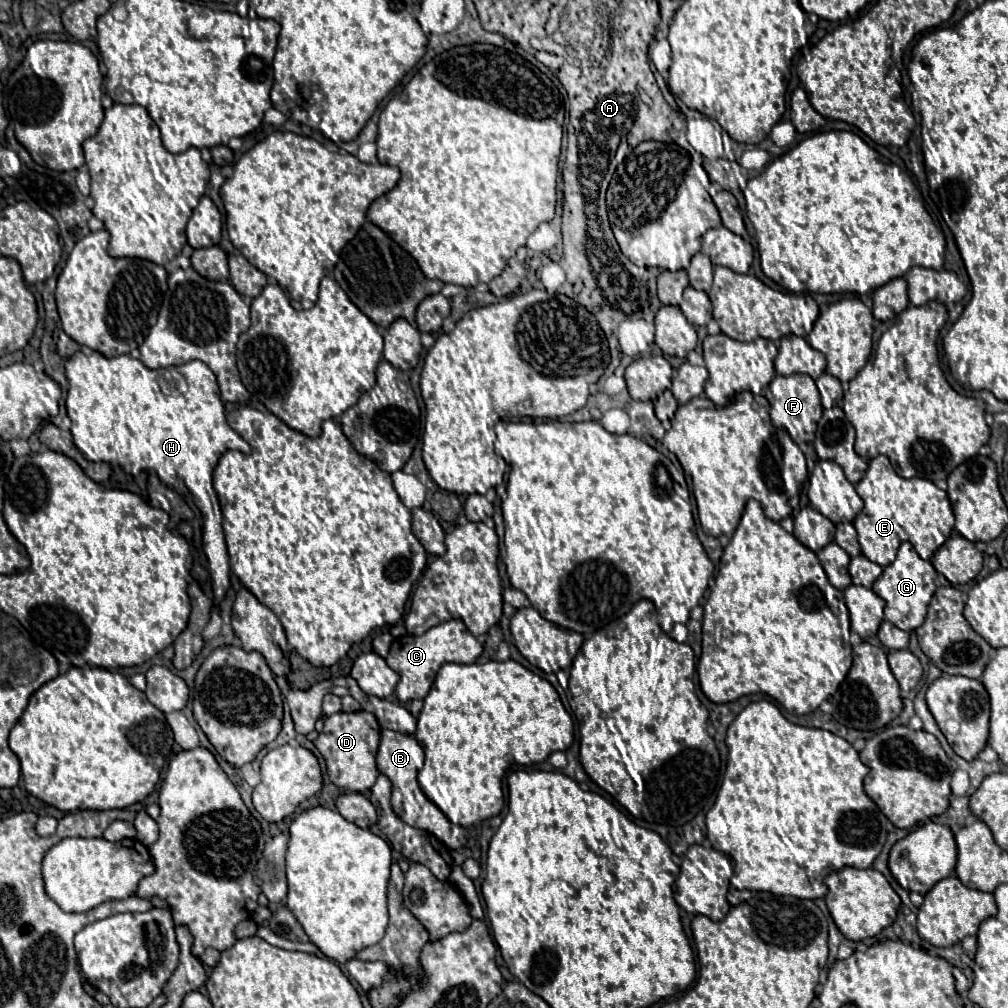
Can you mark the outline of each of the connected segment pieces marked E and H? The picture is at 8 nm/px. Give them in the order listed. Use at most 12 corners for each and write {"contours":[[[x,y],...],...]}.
{"contours":[[[877,456],[857,494],[861,552],[879,566],[909,540],[923,560],[949,538],[947,492]],[[201,360],[65,362],[73,442],[153,468],[205,520],[213,608],[229,554],[211,480],[251,446]]]}

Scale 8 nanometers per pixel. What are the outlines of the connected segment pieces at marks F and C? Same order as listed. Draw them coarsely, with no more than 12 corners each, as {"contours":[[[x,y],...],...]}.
{"contours":[[[775,376],[765,396],[775,428],[813,440],[823,406],[815,380]],[[463,620],[391,644],[401,702],[423,700],[447,662],[483,652]]]}

